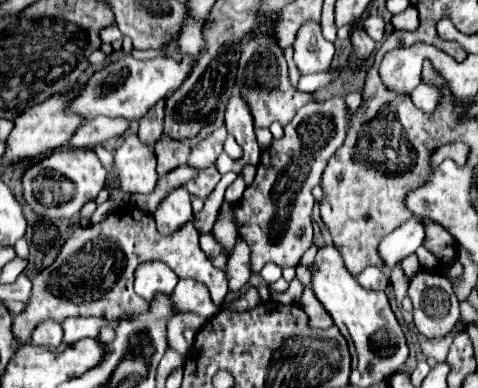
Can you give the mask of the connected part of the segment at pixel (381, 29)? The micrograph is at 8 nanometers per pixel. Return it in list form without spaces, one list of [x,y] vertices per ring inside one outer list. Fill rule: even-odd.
[[[367,16],[363,22],[363,28],[375,42],[381,42],[385,36],[385,22],[381,16]]]

